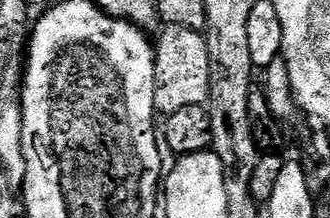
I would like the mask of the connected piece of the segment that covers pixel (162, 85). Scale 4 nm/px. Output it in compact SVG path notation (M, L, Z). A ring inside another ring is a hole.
M164 27L159 33L160 38L155 38L154 41L154 103L157 114L167 115L174 111L182 111L182 107L204 105L210 91L210 55L205 34L186 31L186 27Z

